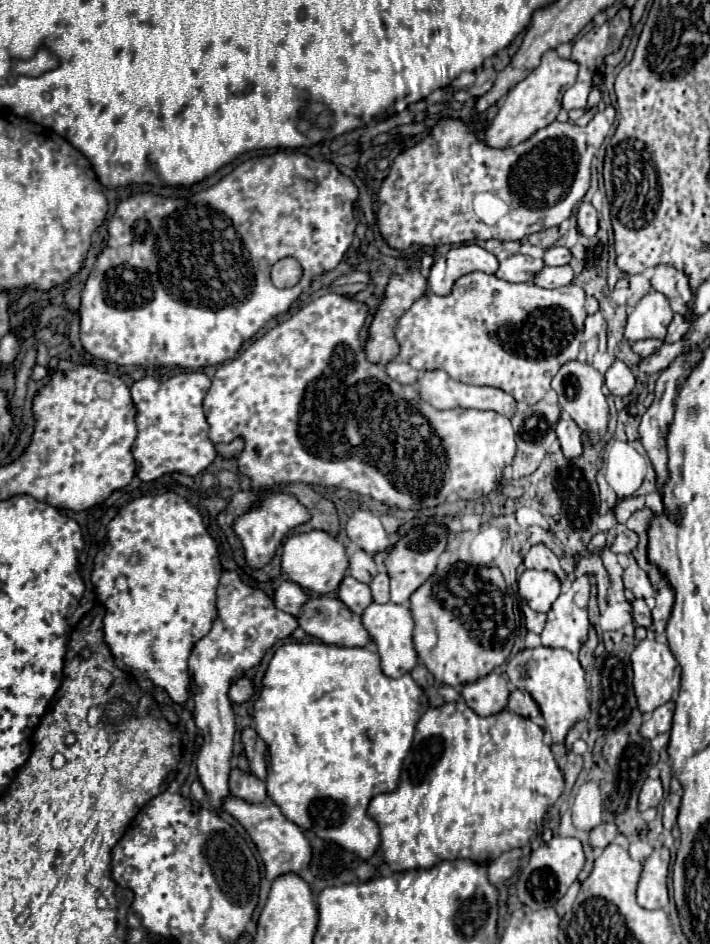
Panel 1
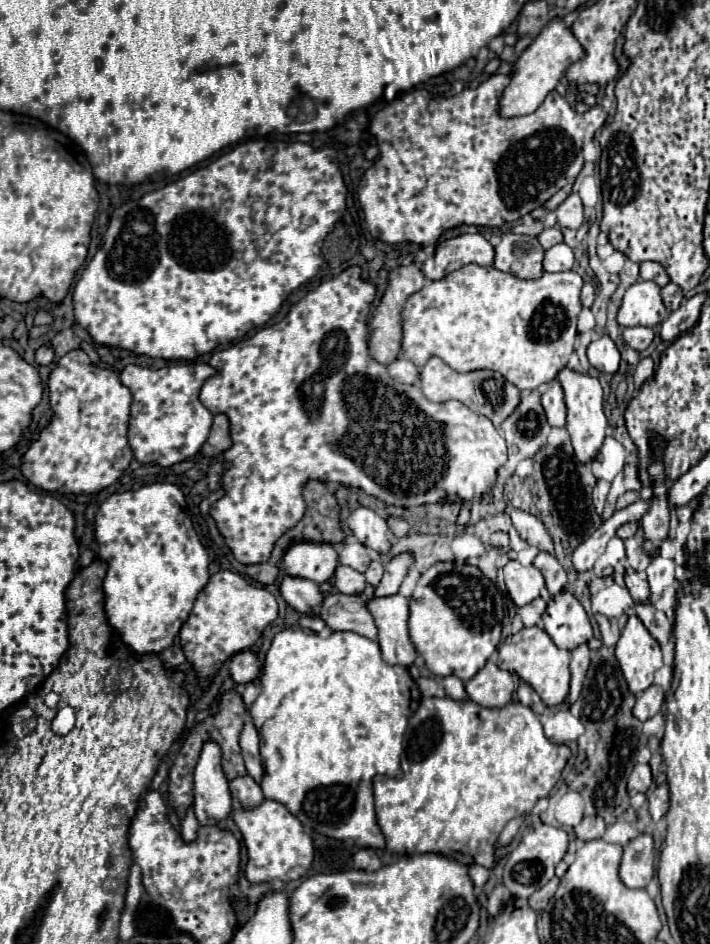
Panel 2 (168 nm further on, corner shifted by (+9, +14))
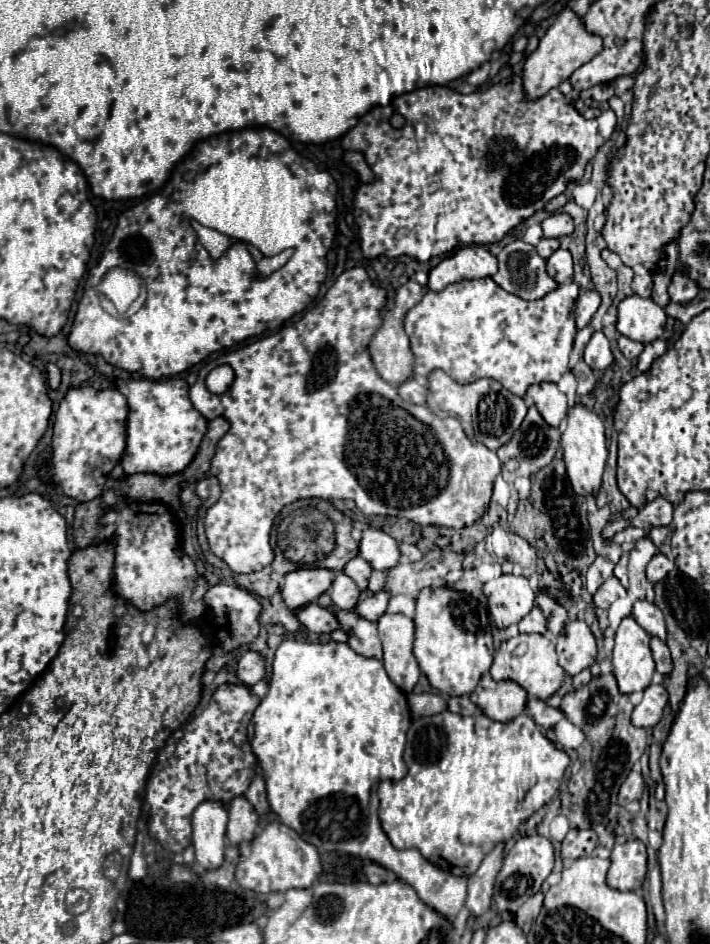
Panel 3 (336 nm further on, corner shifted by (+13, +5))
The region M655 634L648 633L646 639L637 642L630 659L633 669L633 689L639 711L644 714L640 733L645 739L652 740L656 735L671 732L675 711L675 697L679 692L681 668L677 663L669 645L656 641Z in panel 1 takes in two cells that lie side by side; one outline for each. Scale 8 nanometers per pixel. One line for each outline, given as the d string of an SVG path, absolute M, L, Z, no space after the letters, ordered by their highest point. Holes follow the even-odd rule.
M650 632L646 639L637 642L630 656L633 669L633 689L639 711L644 716L660 707L660 705L675 699L677 692L679 692L681 680L680 664L677 663L674 655L672 655L669 645L662 643L662 641L656 641L654 635Z
M670 700L649 712L644 717L640 733L645 739L652 740L656 735L671 732L673 715L675 711L675 700Z

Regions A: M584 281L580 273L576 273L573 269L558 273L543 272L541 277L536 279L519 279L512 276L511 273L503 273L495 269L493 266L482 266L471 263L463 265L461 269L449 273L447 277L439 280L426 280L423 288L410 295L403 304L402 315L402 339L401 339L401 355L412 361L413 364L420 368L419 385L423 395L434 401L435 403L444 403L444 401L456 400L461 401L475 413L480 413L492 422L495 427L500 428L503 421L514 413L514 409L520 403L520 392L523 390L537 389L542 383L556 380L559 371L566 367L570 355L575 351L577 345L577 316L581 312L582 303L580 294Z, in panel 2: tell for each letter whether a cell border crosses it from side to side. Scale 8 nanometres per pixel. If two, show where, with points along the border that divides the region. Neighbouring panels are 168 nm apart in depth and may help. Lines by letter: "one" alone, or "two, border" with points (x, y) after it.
A: two, border (420, 368), (433, 356), (438, 356), (460, 372), (476, 369), (495, 370), (520, 391)

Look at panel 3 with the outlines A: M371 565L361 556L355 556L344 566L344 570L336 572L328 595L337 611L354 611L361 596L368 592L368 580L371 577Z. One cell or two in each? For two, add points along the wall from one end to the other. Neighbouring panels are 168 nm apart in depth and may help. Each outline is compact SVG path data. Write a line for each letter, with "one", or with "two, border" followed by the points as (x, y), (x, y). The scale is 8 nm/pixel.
A: two, border (342, 571), (354, 582), (363, 593)

